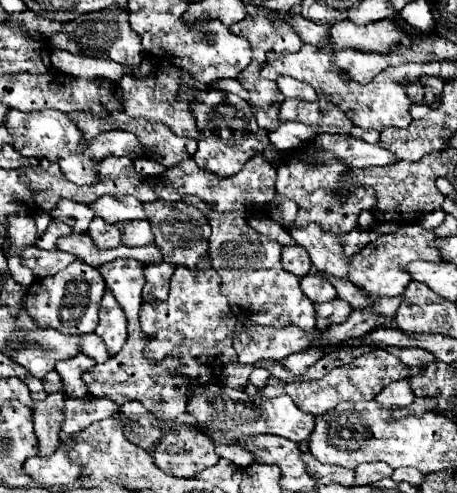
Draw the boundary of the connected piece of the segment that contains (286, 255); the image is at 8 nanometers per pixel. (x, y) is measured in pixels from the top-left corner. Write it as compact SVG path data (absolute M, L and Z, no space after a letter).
M285 246L281 252L281 264L283 270L295 274L297 278L303 278L311 270L311 260L299 246Z

